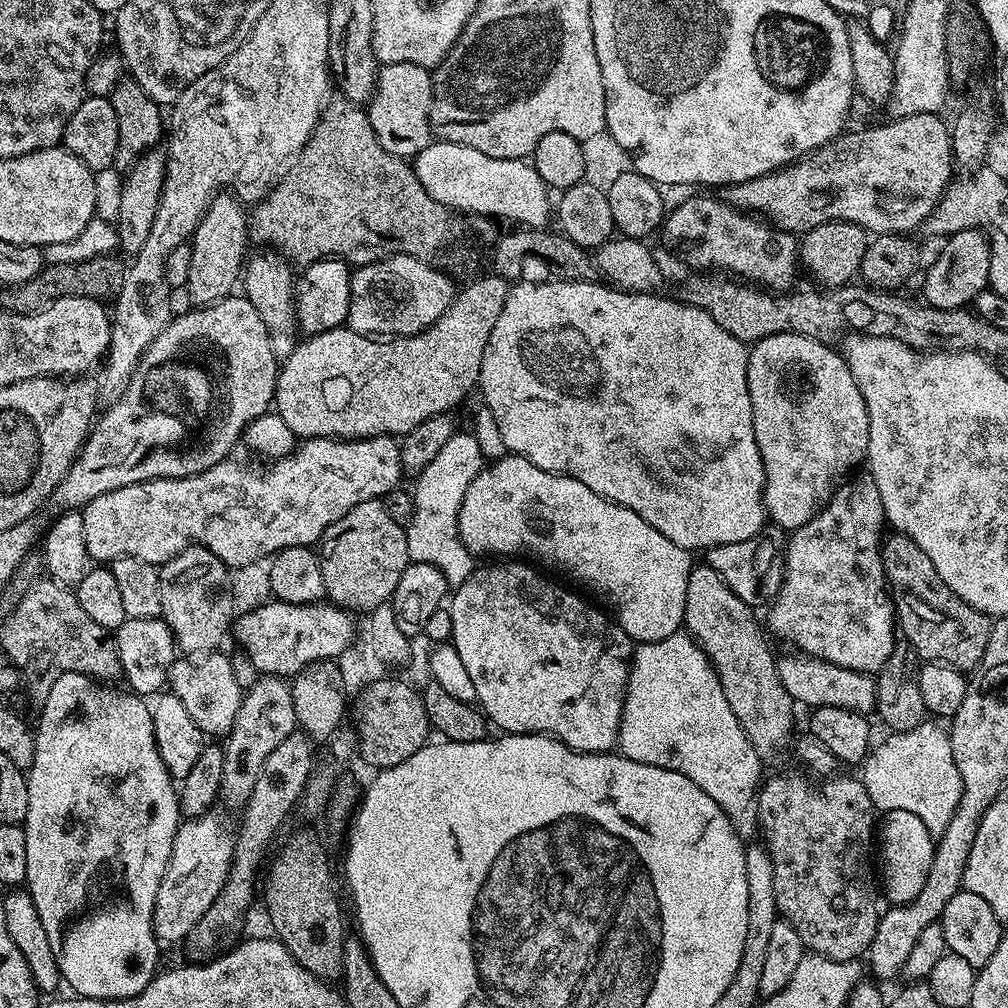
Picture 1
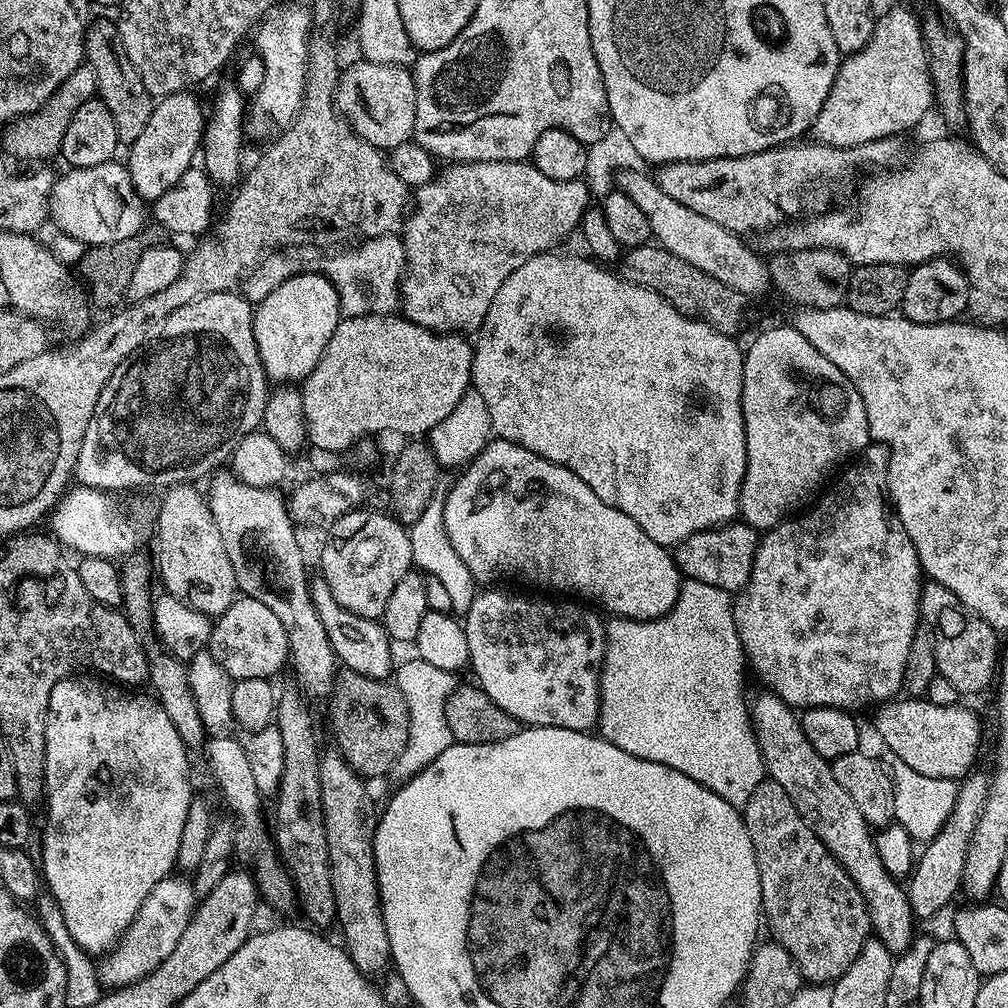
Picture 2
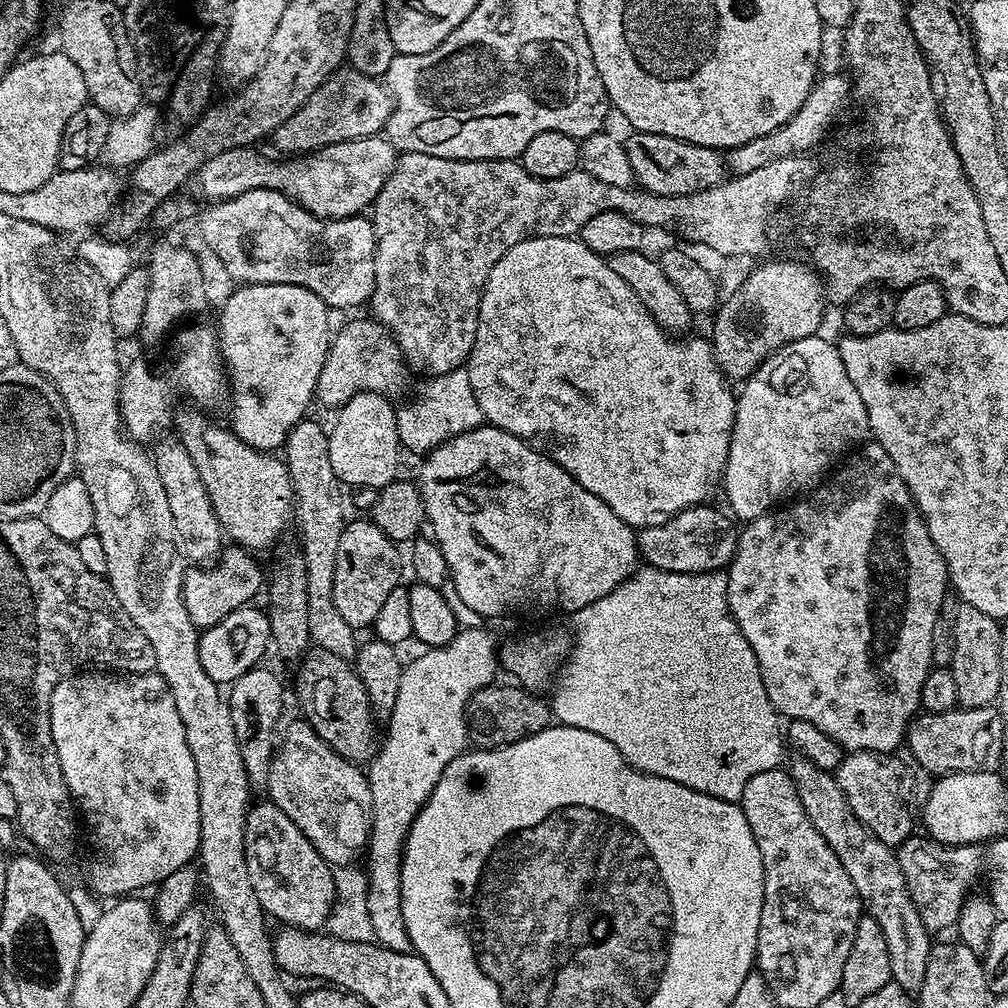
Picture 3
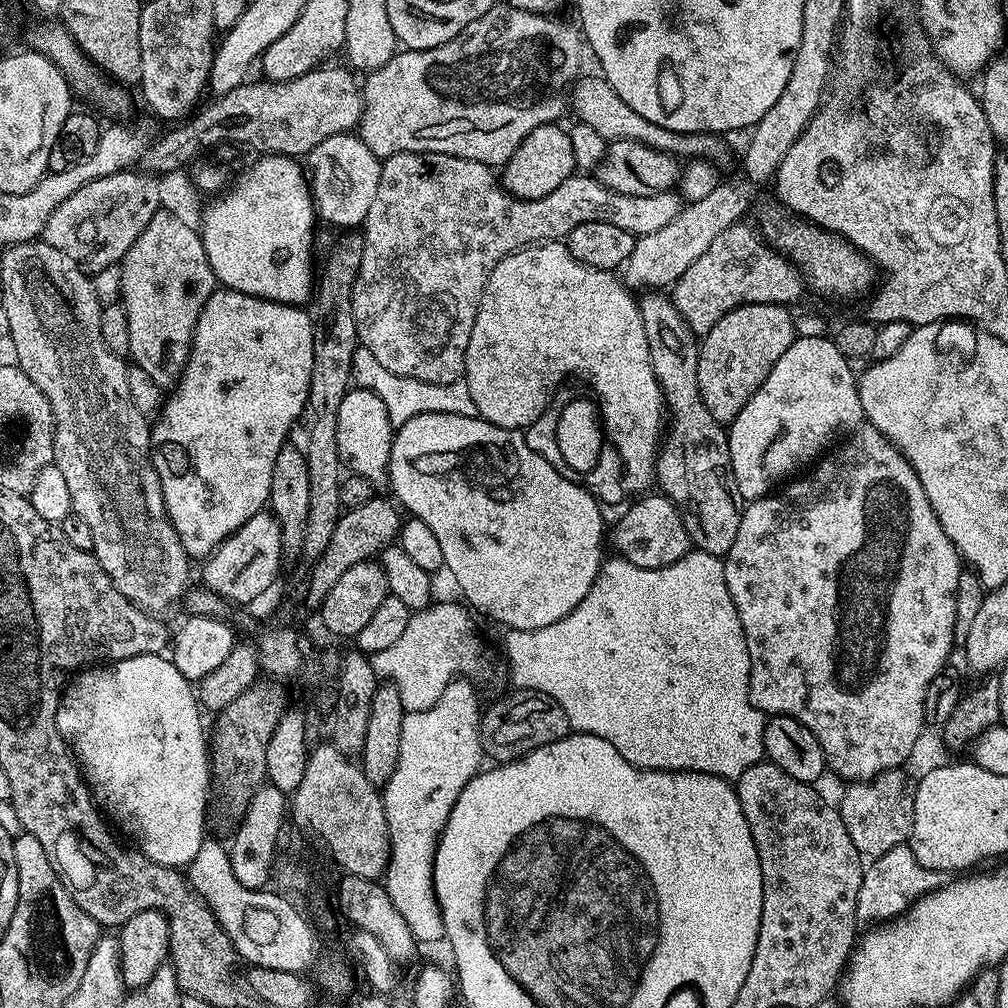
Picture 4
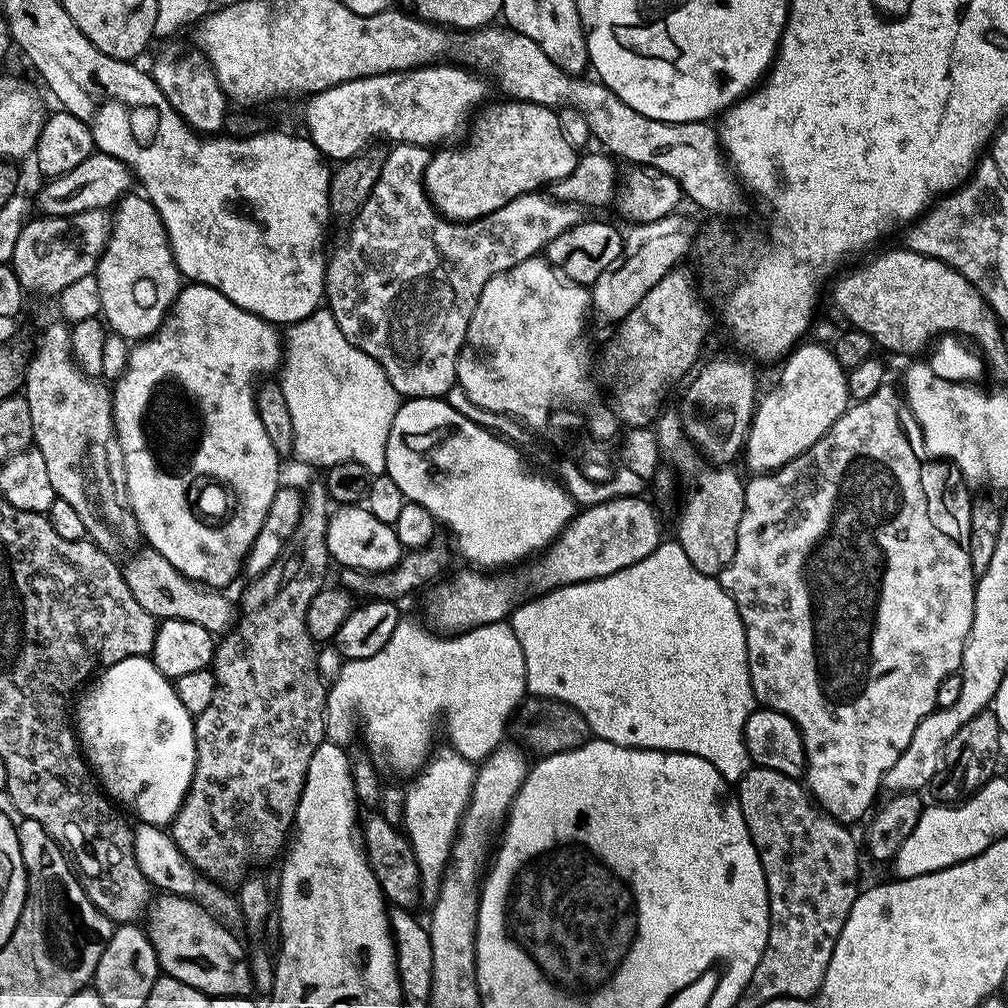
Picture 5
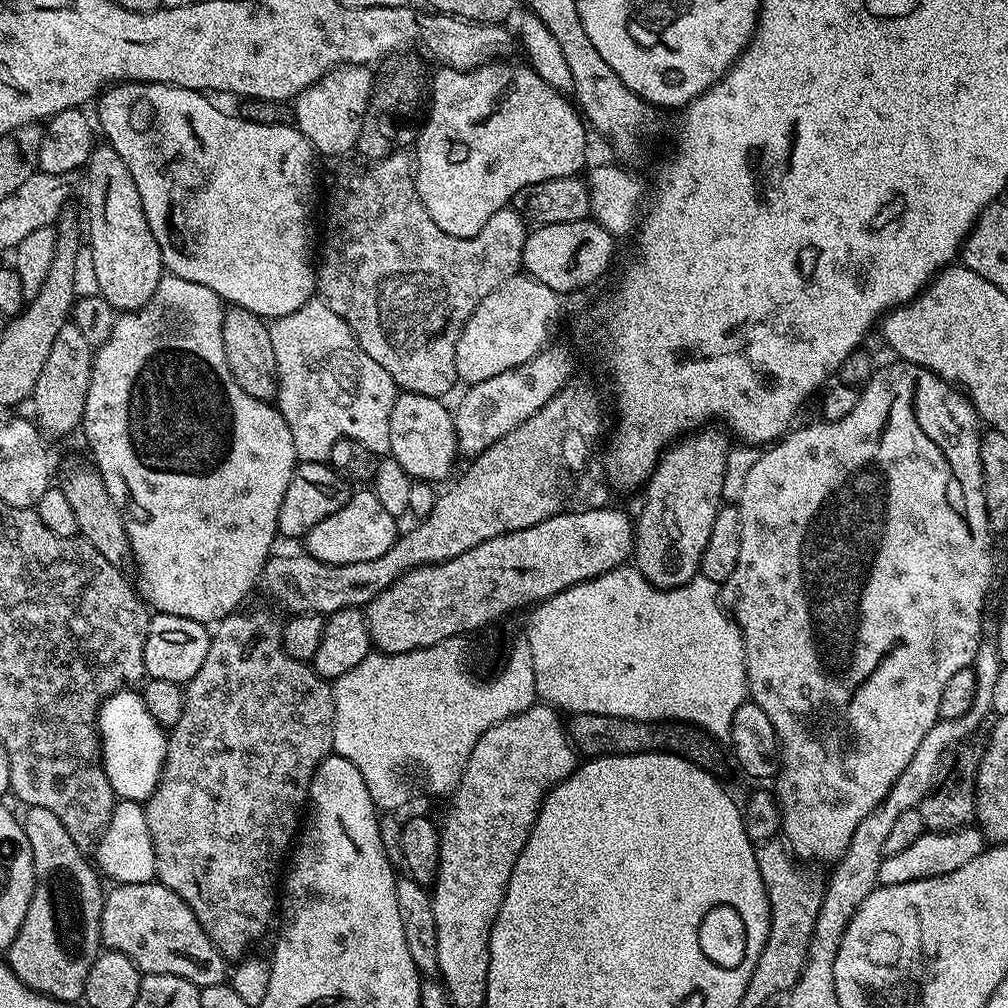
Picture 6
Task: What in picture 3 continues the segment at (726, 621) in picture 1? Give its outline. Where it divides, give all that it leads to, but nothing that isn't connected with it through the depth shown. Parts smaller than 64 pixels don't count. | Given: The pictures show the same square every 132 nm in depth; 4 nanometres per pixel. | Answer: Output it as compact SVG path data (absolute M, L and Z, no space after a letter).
M796 758L790 767L790 775L810 822L814 822L814 830L818 830L818 834L826 838L830 850L838 854L842 870L850 874L850 882L854 882L854 890L858 890L863 911L877 920L885 935L892 971L891 983L902 986L902 990L909 994L919 993L926 978L926 962L932 953L934 940L928 937L931 936L930 929L922 922L910 898L906 878L896 860L896 852L874 838L874 834L870 834L870 830L858 822L833 773L814 766L814 762Z

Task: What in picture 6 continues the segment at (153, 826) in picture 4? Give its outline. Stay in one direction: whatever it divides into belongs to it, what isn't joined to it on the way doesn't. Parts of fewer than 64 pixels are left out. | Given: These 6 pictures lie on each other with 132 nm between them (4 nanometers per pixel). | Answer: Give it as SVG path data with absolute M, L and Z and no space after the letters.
M136 690L115 692L100 707L98 721L104 773L121 800L147 802L152 797L168 754L165 729L152 716L143 695Z

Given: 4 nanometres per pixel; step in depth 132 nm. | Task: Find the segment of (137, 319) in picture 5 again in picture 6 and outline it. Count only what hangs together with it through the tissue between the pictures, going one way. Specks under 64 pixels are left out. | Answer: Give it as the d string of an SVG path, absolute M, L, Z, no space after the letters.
M100 142L93 147L87 172L86 247L94 254L98 290L117 313L132 312L148 304L158 290L160 277L166 272L162 254L150 230L150 222L146 222L146 210L142 210L138 186L134 186L134 174L130 174L130 166L122 162L111 144Z

